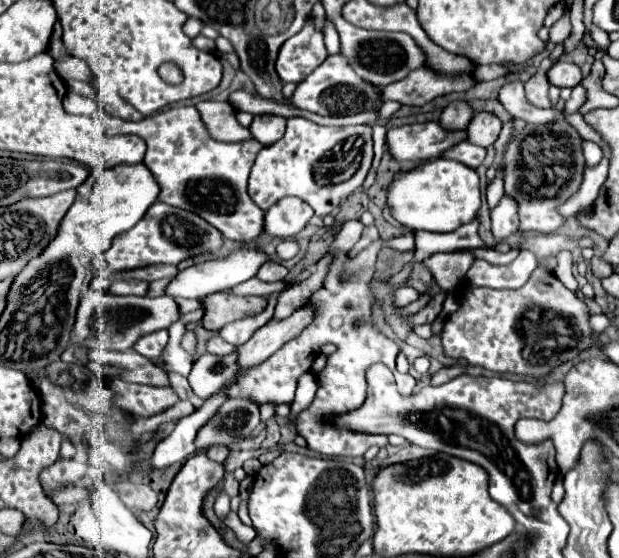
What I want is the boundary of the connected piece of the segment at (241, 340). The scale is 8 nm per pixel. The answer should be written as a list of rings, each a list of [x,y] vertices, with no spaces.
[[[273,292],[269,296],[269,304],[267,308],[257,314],[257,316],[249,316],[249,318],[243,318],[243,320],[235,320],[235,322],[229,322],[227,326],[223,326],[219,330],[219,334],[233,346],[241,346],[245,344],[249,338],[251,338],[251,332],[255,332],[255,328],[261,328],[267,320],[273,318],[273,310],[275,310],[275,304],[277,304],[277,296],[279,292]]]

